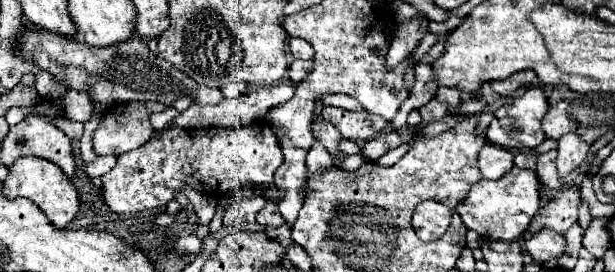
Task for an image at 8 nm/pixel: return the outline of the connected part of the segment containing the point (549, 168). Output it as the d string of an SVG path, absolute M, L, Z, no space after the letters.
M549 150L541 156L537 156L537 176L539 176L541 184L547 186L549 190L563 188L563 180L559 178L559 174L555 170L555 156L557 156L557 150Z

